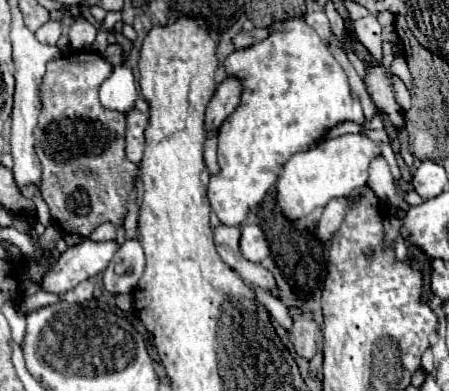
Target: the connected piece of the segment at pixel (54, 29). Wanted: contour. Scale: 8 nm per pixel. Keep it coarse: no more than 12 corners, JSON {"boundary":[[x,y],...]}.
{"boundary":[[47,21],[37,29],[41,43],[55,45],[63,29],[61,21]]}

